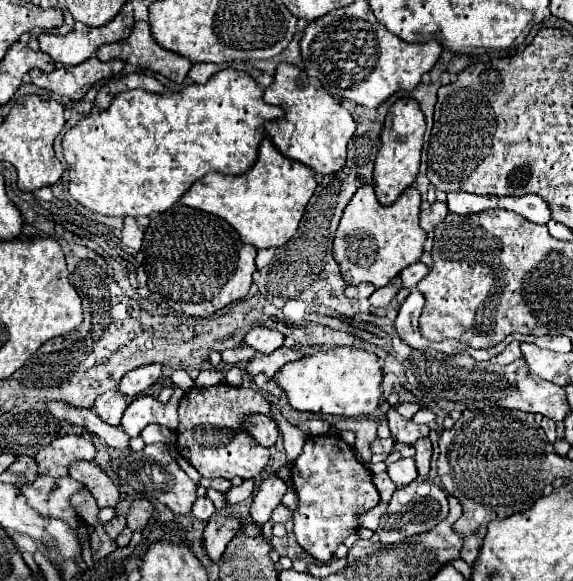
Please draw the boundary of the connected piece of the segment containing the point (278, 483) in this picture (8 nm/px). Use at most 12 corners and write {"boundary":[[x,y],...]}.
{"boundary":[[269,475],[255,491],[251,517],[257,525],[271,519],[287,493],[287,483]]}

